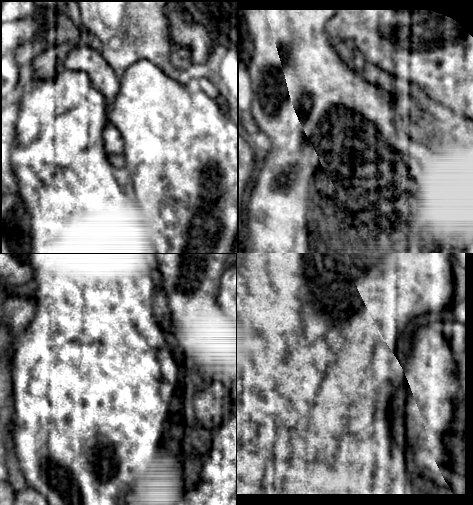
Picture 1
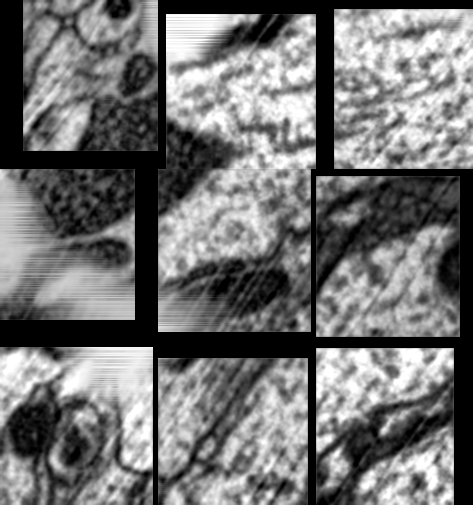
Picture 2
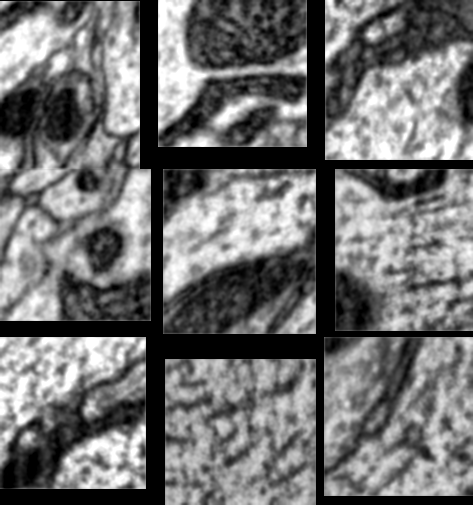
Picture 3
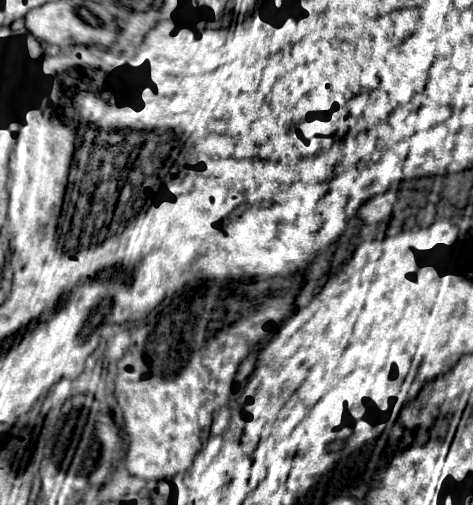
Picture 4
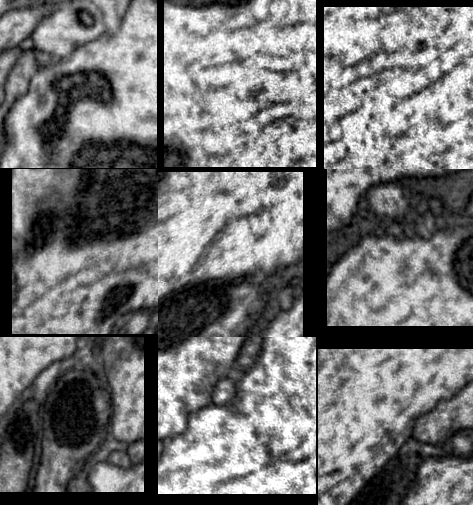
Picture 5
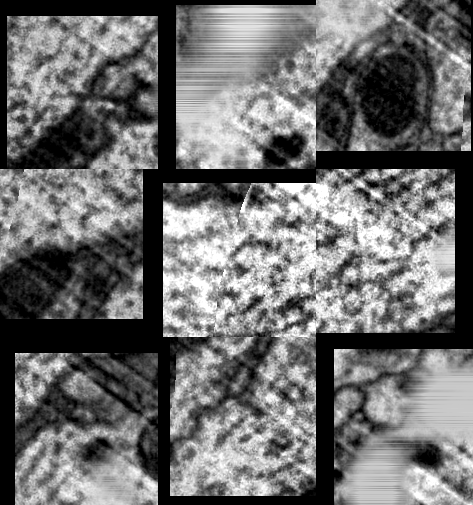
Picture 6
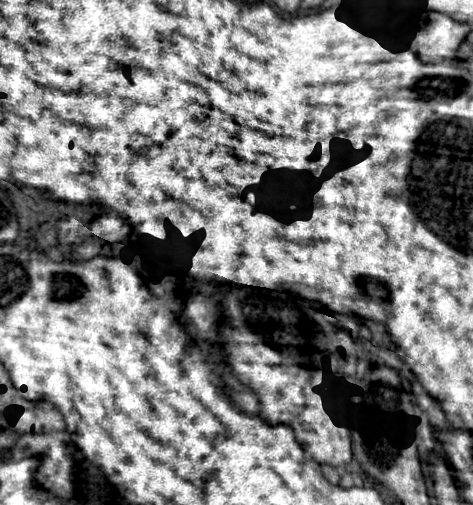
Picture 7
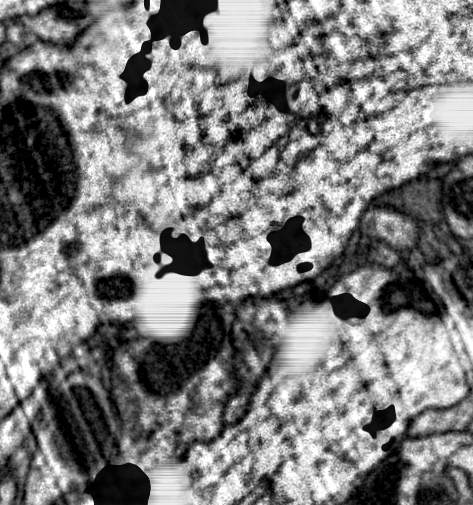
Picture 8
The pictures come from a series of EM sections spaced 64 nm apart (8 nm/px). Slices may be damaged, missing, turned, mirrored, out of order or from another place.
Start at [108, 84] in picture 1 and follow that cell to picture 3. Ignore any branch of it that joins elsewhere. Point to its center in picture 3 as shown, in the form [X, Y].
[135, 158]

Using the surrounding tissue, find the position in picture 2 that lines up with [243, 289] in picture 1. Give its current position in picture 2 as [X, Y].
[251, 222]

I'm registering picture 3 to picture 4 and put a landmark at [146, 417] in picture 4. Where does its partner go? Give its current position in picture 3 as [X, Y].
[124, 79]

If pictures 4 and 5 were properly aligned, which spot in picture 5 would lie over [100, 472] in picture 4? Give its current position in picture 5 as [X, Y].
[93, 440]

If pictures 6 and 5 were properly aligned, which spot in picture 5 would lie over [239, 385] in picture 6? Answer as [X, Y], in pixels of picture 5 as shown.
[226, 392]

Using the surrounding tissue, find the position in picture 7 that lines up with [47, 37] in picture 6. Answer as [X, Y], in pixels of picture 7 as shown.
[107, 374]

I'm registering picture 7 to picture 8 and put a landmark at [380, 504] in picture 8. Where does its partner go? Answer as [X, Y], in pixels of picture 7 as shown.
[90, 502]

